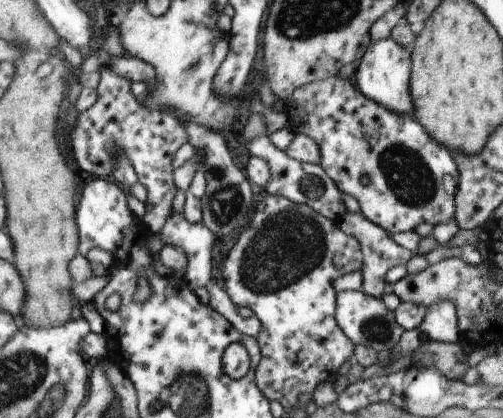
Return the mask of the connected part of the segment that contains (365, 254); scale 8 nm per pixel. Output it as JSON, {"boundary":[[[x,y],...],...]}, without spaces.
{"boundary":[[[346,211],[340,215],[339,229],[345,234],[353,236],[360,243],[360,250],[363,263],[360,267],[362,277],[361,292],[371,297],[379,298],[383,293],[383,287],[387,282],[387,271],[393,266],[406,265],[407,261],[412,258],[412,251],[398,245],[387,235],[384,228],[368,220],[363,214],[349,213]]]}

